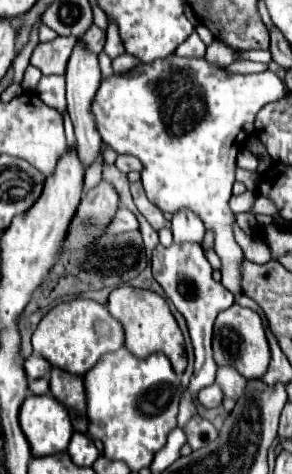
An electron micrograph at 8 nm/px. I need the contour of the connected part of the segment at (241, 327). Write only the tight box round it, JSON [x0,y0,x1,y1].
[212,303,270,379]

